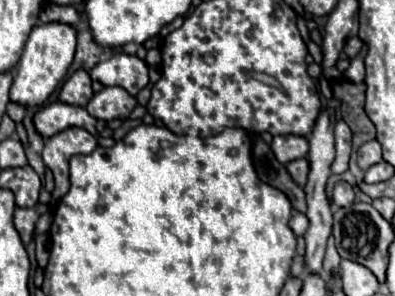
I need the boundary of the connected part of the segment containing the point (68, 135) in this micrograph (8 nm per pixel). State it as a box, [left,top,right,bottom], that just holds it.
[43,128,97,202]

